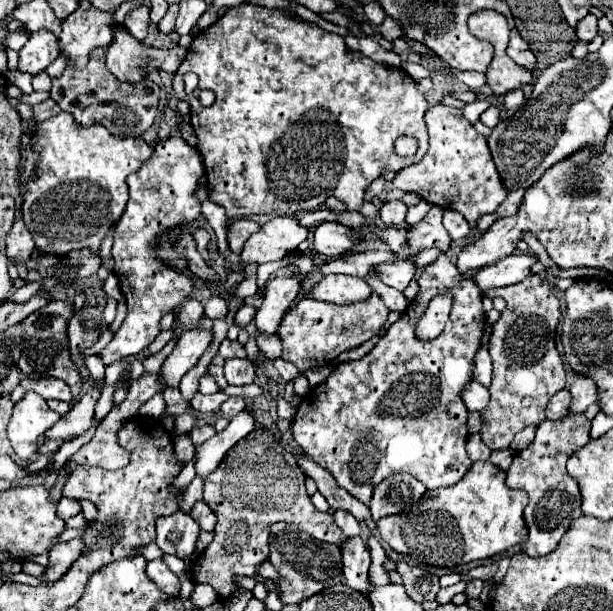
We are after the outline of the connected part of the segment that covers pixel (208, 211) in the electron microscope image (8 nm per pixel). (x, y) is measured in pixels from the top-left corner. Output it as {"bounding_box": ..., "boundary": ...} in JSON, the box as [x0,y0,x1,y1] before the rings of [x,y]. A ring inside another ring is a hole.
{"bounding_box":[202,199,232,257],"boundary":[[[206,199],[206,201],[202,203],[202,215],[208,219],[210,227],[212,227],[214,233],[216,233],[216,239],[218,239],[217,248],[220,255],[222,255],[222,257],[229,256],[232,252],[228,247],[228,223],[226,223],[226,213],[224,213],[224,209],[220,209],[216,203],[212,203],[210,199]]]}

